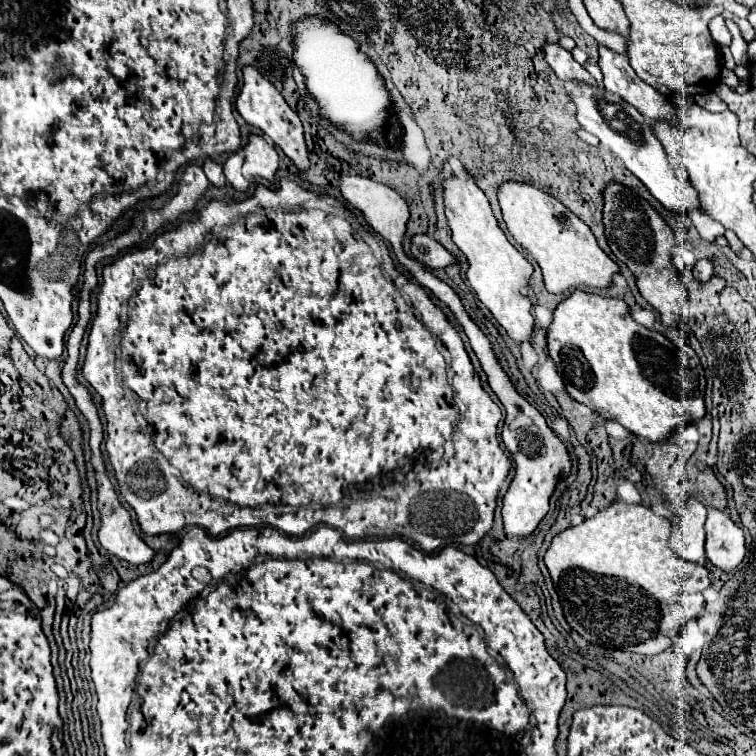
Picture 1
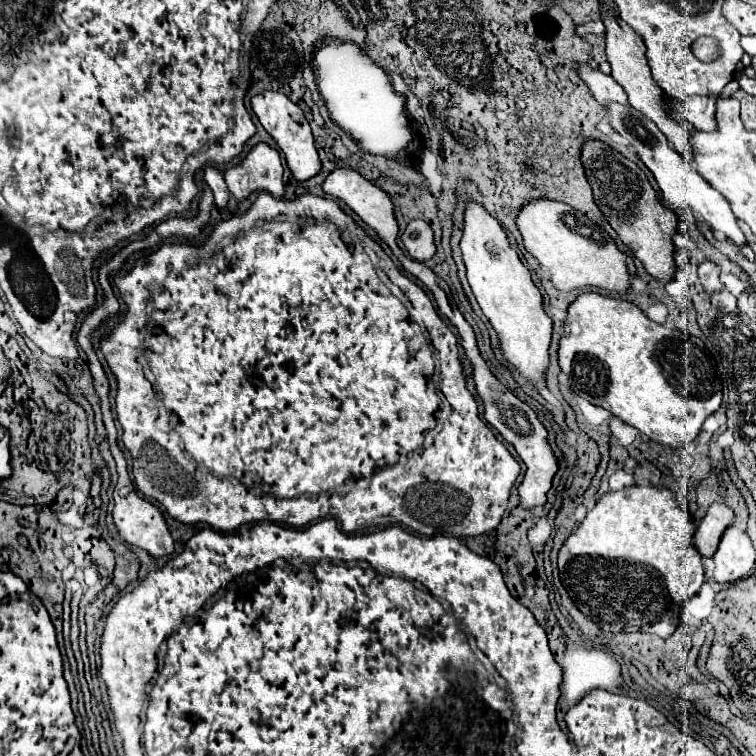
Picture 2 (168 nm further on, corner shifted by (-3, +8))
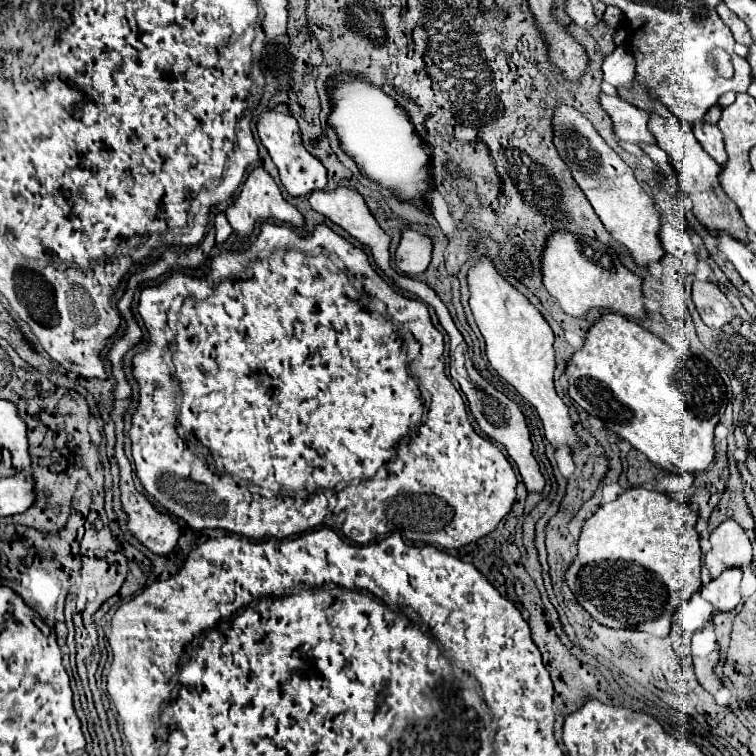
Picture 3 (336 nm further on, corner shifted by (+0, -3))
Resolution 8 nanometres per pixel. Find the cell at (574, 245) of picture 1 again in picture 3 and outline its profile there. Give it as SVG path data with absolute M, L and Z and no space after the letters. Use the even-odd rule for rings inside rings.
M552 233L542 255L542 275L550 295L576 319L584 319L590 309L608 309L628 319L646 319L642 279L620 263L614 249L592 237Z

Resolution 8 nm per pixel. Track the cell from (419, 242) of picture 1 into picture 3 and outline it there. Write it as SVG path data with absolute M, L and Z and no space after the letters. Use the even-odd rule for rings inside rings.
M404 231L394 255L394 265L404 275L420 275L426 271L432 255L432 241L418 231Z

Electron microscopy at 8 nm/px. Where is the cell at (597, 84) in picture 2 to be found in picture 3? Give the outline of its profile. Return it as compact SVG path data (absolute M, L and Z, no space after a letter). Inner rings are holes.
M600 95L602 109L612 117L614 121L614 131L620 141L628 141L634 145L654 145L656 139L652 137L648 129L650 113L644 109L638 109L632 103L626 103L618 97L610 95Z

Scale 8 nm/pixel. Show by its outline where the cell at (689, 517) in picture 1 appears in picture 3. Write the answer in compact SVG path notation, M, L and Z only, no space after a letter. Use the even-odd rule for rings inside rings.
M724 521L712 535L710 535L712 549L706 553L704 563L710 571L710 577L720 577L726 569L746 569L752 565L752 545L748 535L736 521Z

